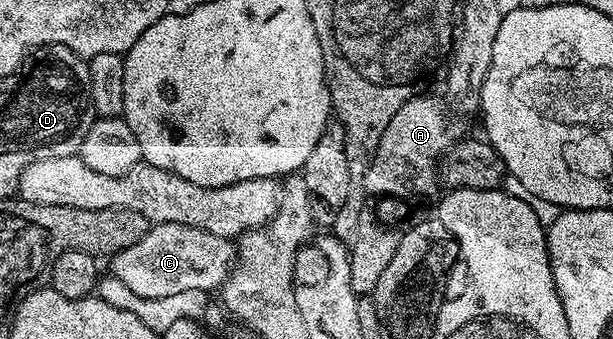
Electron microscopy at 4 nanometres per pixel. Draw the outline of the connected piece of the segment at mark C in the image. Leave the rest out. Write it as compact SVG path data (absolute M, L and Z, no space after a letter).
M155 223L138 244L130 244L130 248L122 248L122 252L111 255L111 277L122 280L130 292L138 292L138 296L157 298L158 296L174 296L174 292L190 292L203 290L205 292L219 291L228 272L234 265L234 246L231 241L214 236L210 232L202 232L202 228L190 228L186 224Z

